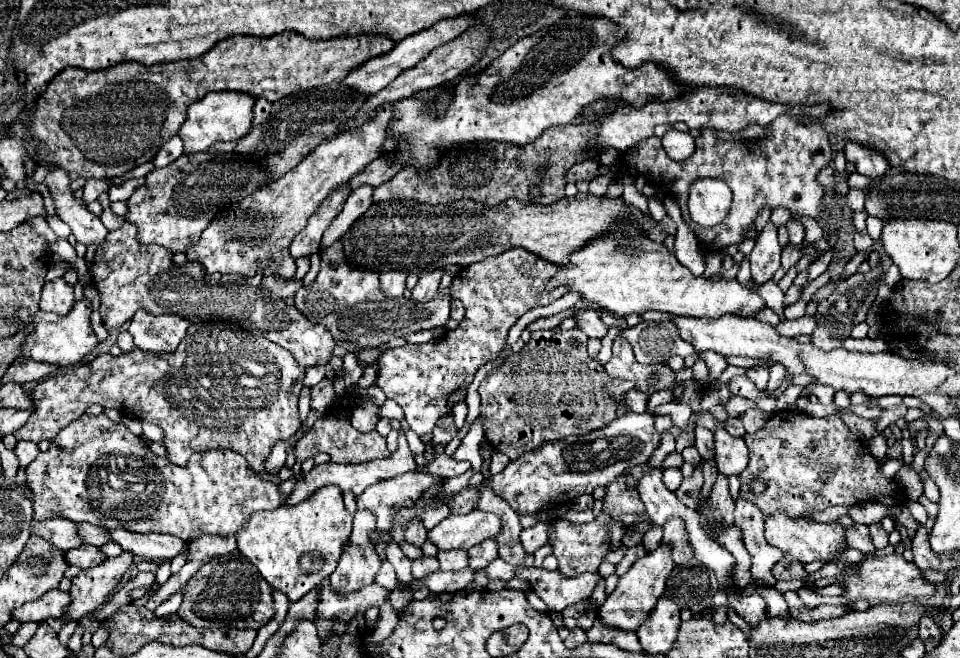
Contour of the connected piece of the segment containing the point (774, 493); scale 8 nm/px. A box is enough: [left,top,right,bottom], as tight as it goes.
[740,410,907,517]

